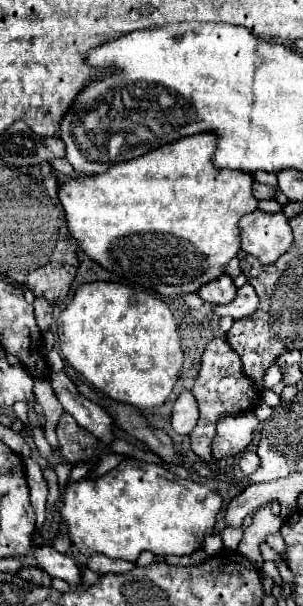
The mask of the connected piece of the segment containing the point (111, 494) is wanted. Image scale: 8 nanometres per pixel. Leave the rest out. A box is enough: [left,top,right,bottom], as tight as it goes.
[59,457,223,563]

